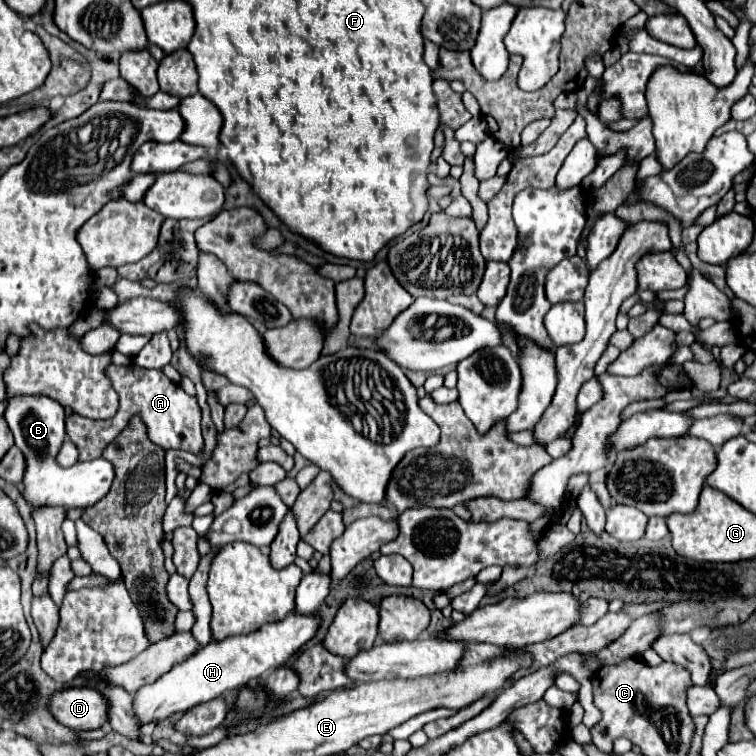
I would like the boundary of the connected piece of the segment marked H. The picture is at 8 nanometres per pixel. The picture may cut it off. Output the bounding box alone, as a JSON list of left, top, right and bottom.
[132,573,330,725]

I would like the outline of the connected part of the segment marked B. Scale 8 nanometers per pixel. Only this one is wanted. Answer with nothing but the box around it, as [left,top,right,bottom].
[4,395,114,507]

